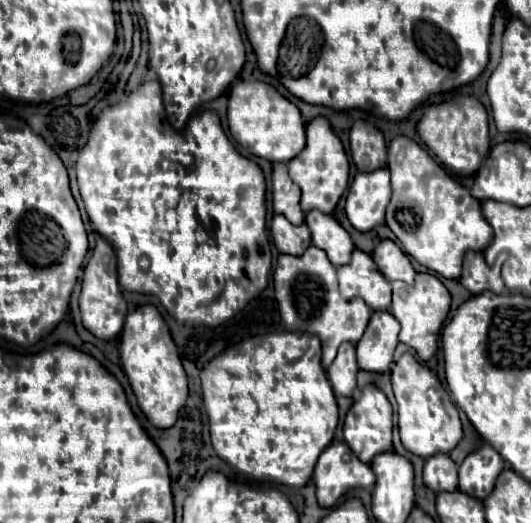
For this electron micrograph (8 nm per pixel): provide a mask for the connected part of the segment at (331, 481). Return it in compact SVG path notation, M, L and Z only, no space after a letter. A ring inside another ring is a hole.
M332 441L320 453L312 479L322 507L332 507L340 495L354 487L374 487L374 471L368 463L358 461L344 441Z

